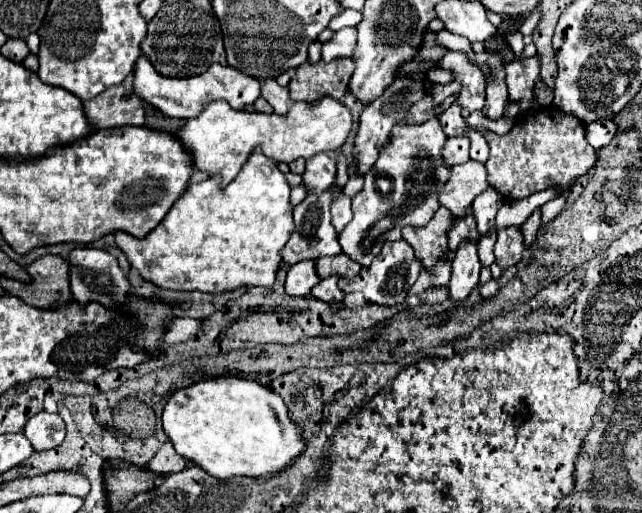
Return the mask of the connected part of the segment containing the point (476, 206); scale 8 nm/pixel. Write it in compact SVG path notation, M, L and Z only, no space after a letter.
M488 187L482 195L478 195L474 199L472 211L474 211L476 223L478 223L480 235L488 233L488 229L494 225L494 217L498 213L498 209L502 207L502 203L504 203L504 197L494 187Z

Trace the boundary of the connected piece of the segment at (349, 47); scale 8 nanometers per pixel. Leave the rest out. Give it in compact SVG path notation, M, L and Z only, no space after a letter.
M356 27L336 31L334 37L322 47L322 61L332 61L336 57L352 57L356 51L356 33Z

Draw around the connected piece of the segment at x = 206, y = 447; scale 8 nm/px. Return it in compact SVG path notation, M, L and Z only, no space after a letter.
M220 375L178 389L168 397L162 425L184 459L218 479L236 475L268 479L304 449L300 431L290 421L282 397L270 387L242 377Z

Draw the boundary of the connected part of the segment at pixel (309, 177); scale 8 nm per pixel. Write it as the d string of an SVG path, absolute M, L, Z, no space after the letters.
M320 153L318 157L306 159L306 171L302 175L302 181L306 183L308 191L320 193L322 189L334 183L334 177L336 177L336 161L330 155Z

